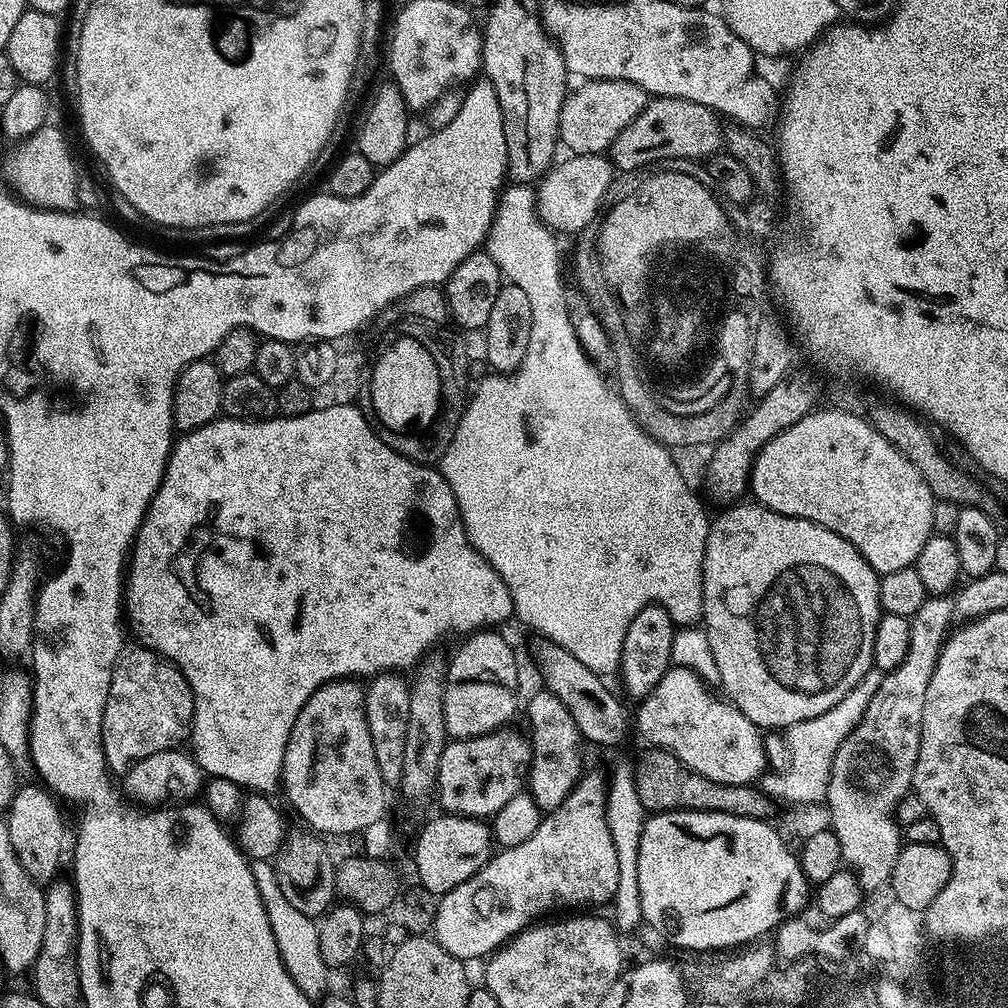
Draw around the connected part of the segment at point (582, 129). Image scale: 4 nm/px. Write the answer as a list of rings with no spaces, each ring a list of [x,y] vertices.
[[[590,80],[573,87],[565,95],[564,105],[560,111],[559,143],[569,149],[569,153],[604,154],[612,147],[612,143],[642,114],[650,99],[648,93],[642,91],[634,82],[625,80]]]

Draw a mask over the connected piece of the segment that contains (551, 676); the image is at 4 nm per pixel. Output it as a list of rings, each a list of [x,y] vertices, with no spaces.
[[[541,639],[540,643],[540,676],[544,679],[543,687],[554,693],[558,702],[570,710],[570,718],[578,725],[581,736],[589,745],[601,744],[612,748],[620,744],[630,732],[630,716],[624,713],[624,704],[607,688],[605,681],[590,666],[578,662],[570,650],[558,646],[552,640]]]

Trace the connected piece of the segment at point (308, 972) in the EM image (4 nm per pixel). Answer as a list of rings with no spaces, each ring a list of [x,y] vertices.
[[[251,859],[251,874],[254,876],[262,904],[266,906],[267,918],[278,945],[279,956],[286,966],[287,973],[296,986],[313,1002],[321,999],[327,993],[328,975],[330,969],[322,958],[318,941],[318,926],[313,917],[299,913],[287,901],[282,888],[278,885],[275,865],[270,860]]]

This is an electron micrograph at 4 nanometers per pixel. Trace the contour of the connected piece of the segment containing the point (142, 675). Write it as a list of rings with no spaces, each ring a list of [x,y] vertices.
[[[129,649],[112,670],[103,708],[100,740],[109,769],[118,774],[135,761],[179,747],[191,735],[193,694],[180,670],[152,649]]]

